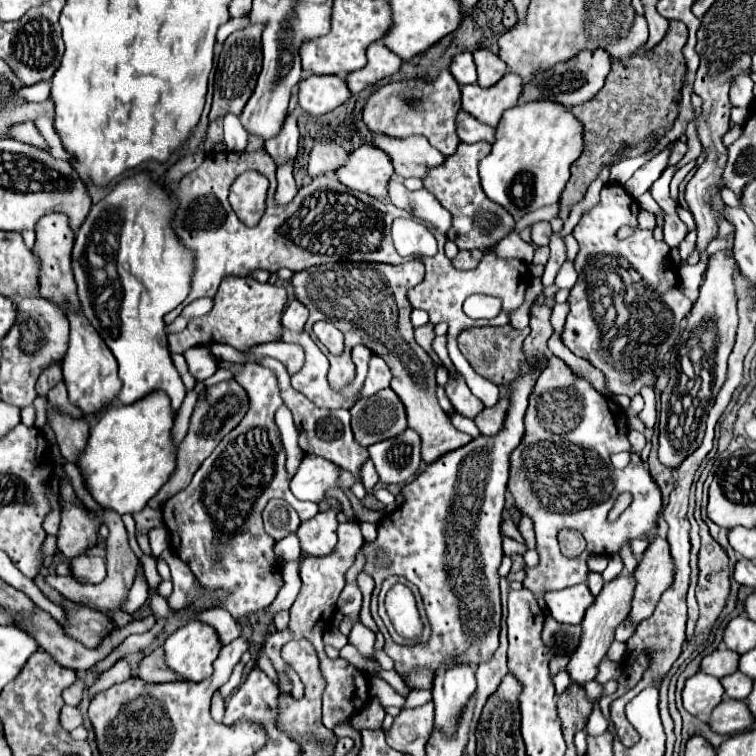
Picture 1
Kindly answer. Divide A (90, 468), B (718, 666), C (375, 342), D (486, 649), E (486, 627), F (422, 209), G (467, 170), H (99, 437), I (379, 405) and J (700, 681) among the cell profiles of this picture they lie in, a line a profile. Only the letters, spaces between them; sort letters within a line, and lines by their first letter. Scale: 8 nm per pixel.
A H
B
C
D E
F
G
I
J

